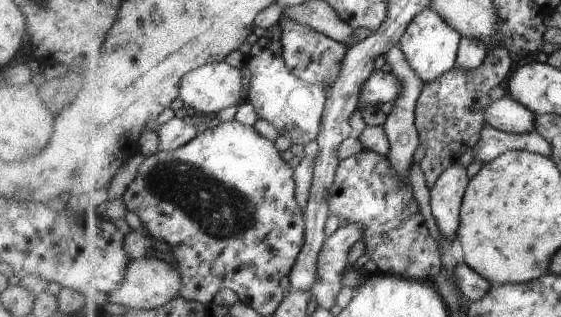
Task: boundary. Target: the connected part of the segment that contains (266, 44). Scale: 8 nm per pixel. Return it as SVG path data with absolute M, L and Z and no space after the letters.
M276 23L270 30L270 34L256 41L247 55L251 84L246 101L254 107L259 119L273 123L291 143L305 145L317 139L322 130L329 90L322 82L308 82L290 70L286 62L280 23Z

